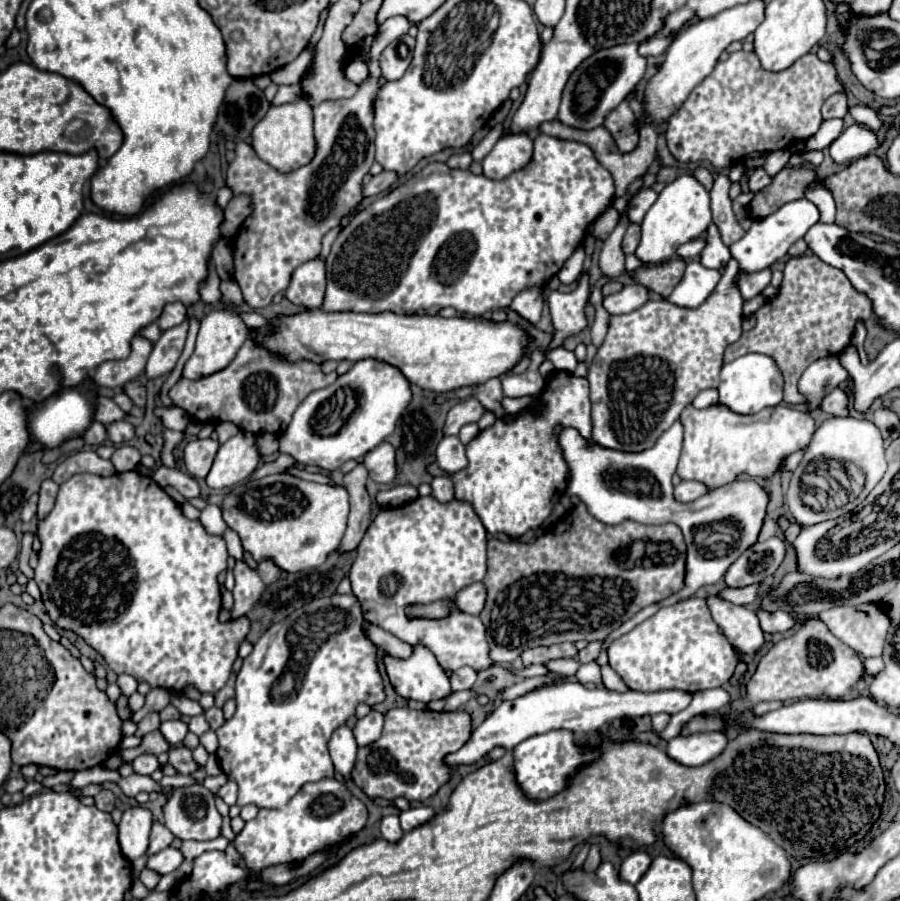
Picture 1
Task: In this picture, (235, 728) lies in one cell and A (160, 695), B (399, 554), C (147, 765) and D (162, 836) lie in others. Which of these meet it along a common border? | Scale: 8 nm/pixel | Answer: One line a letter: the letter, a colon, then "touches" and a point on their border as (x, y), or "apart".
A: apart
B: touches (359, 606)
C: apart
D: apart

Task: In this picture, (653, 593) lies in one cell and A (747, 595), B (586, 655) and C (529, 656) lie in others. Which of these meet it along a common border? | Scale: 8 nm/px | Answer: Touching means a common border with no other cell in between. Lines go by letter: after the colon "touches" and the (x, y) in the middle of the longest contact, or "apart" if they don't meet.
A: apart
B: touches (593, 640)
C: touches (548, 645)

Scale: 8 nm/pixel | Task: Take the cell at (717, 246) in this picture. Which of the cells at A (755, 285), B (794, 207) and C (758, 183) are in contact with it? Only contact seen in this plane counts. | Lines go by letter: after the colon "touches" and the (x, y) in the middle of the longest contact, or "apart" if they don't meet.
A: apart
B: touches (729, 251)
C: apart

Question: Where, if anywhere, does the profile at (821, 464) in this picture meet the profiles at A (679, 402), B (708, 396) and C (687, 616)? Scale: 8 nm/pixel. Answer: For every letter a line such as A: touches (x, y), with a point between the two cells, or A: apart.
A: apart
B: apart
C: apart

